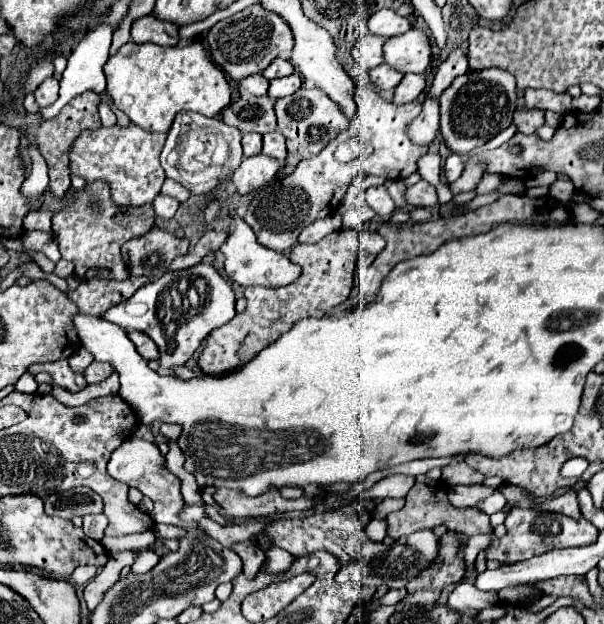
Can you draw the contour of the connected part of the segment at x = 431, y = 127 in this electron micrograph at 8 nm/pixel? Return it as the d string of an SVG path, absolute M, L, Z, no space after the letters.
M426 96L422 112L408 124L406 134L414 144L430 144L438 132L438 100Z

